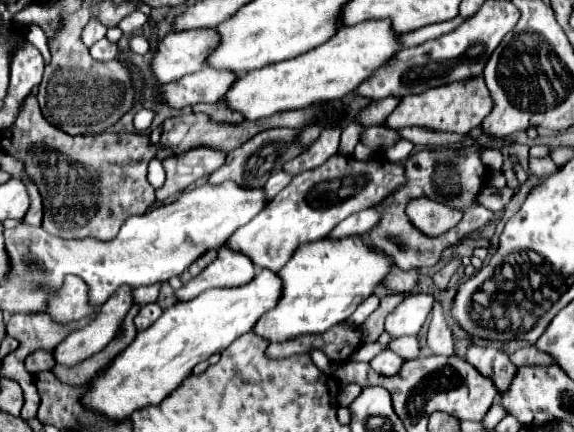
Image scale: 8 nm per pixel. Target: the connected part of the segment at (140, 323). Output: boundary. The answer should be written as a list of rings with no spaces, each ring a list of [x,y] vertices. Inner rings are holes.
[[[155,303],[141,307],[141,311],[139,311],[137,317],[135,317],[135,327],[137,327],[137,331],[143,331],[143,329],[151,327],[151,325],[155,323],[155,319],[157,319],[161,313],[163,313],[161,307],[155,305]]]

